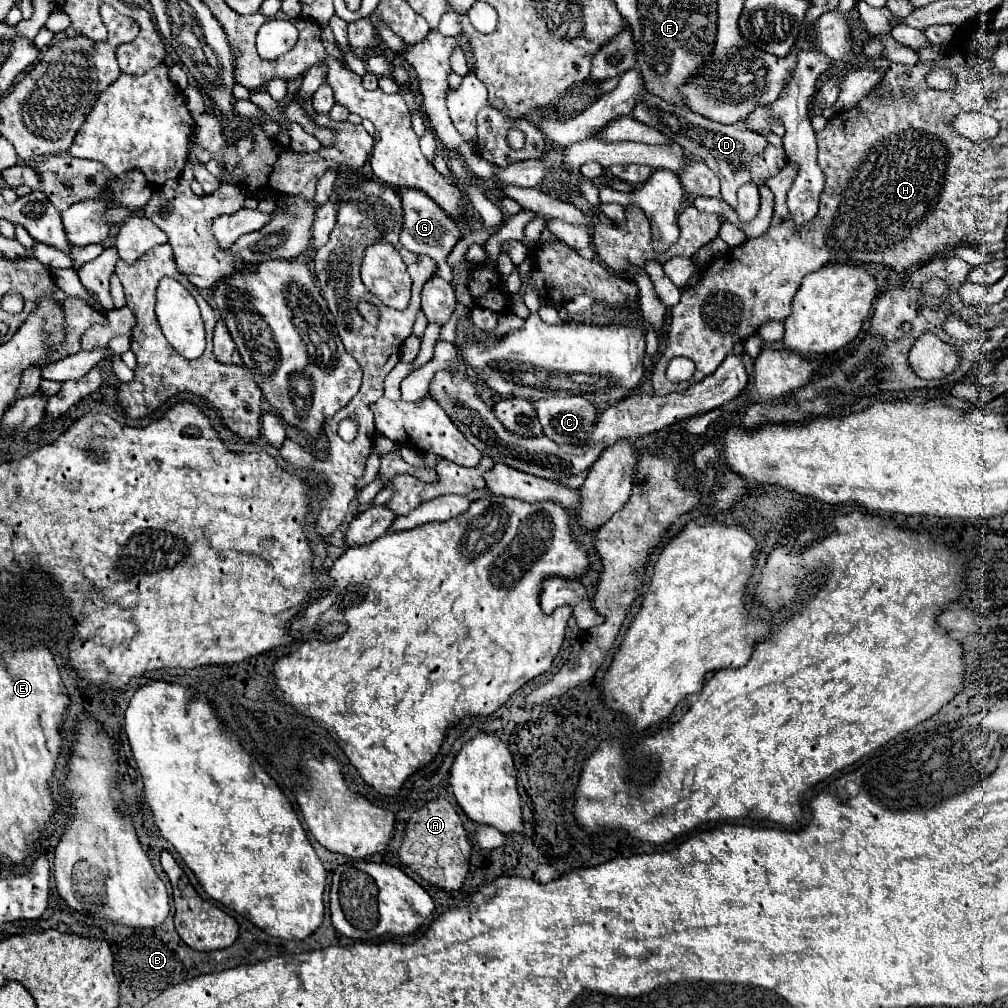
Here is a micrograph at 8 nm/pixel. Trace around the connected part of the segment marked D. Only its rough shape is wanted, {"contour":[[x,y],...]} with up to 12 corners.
{"contour":[[644,95],[634,119],[658,129],[736,189],[766,137]]}

